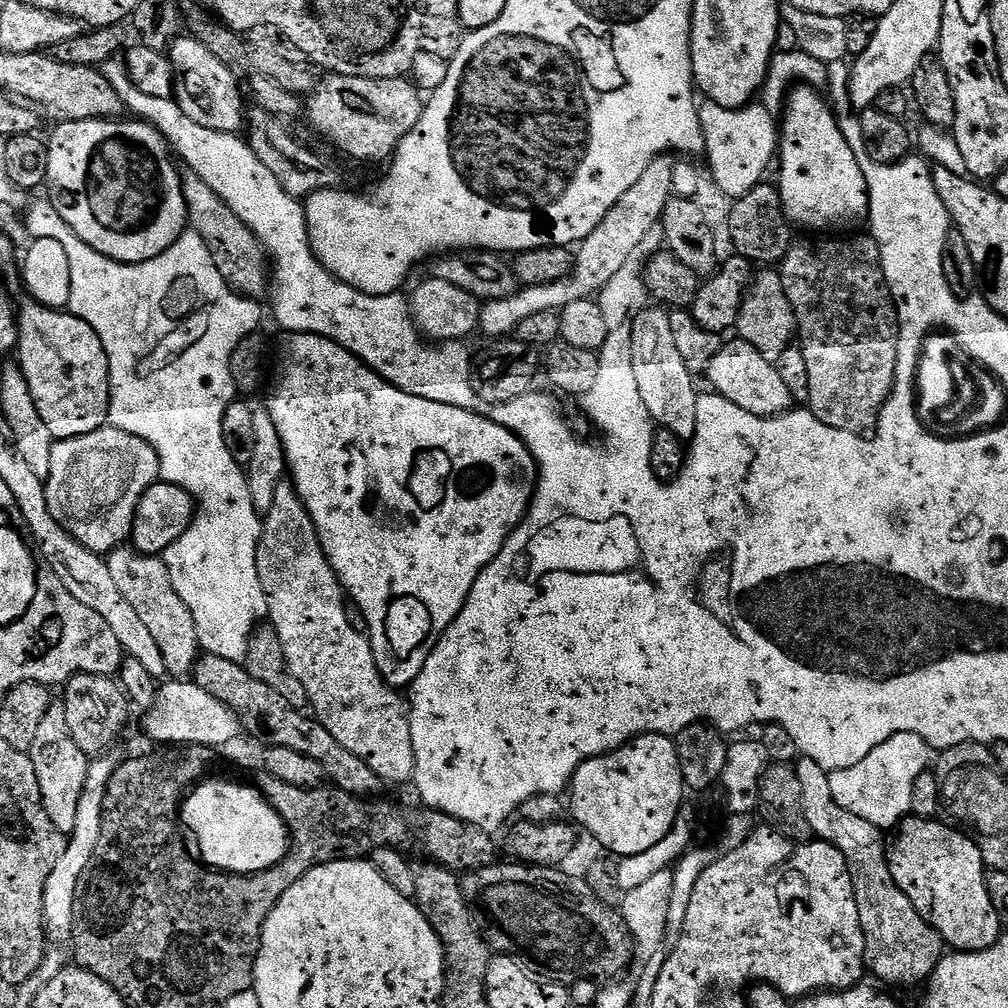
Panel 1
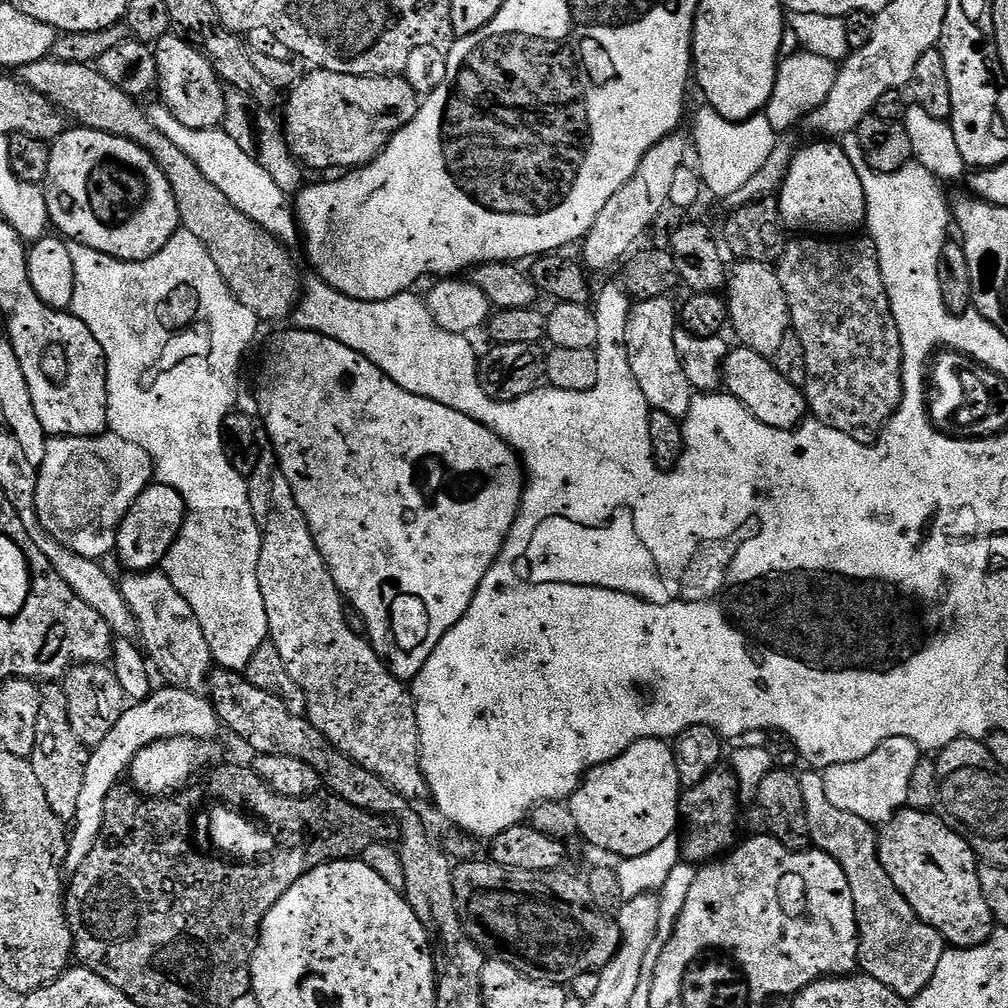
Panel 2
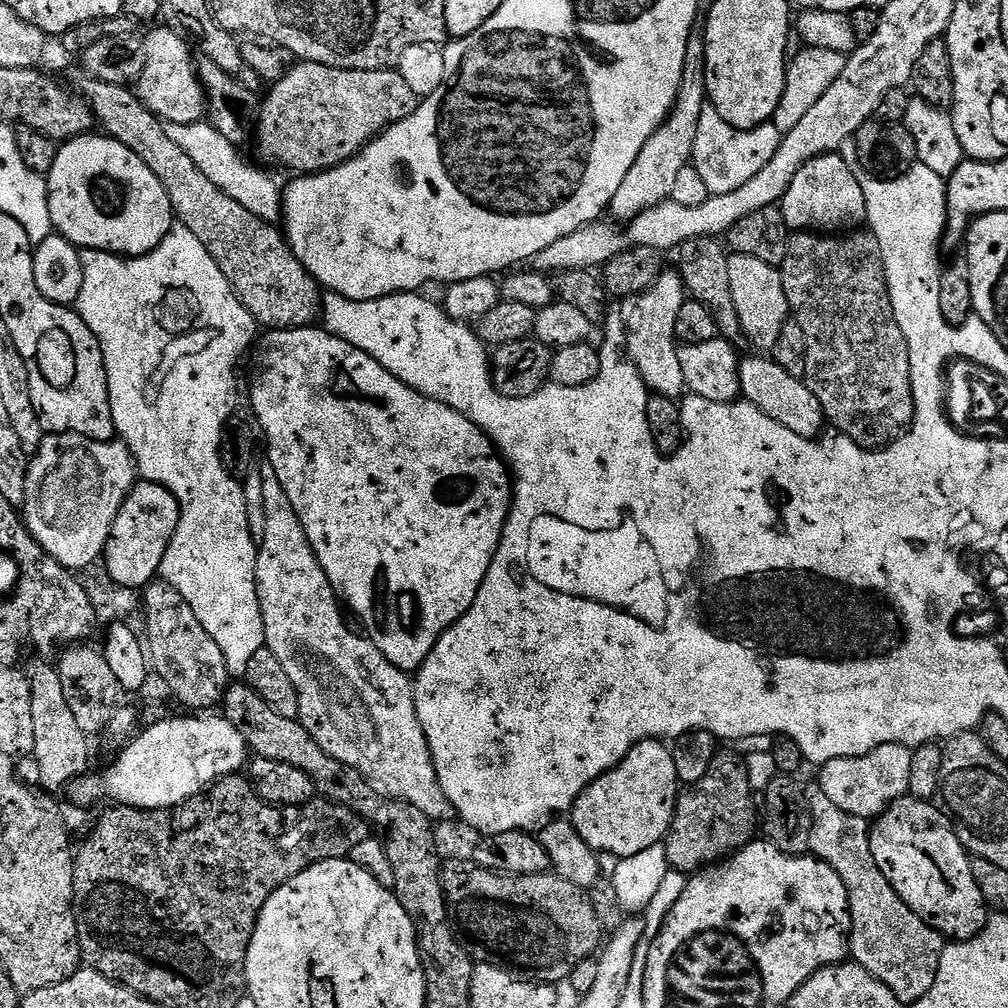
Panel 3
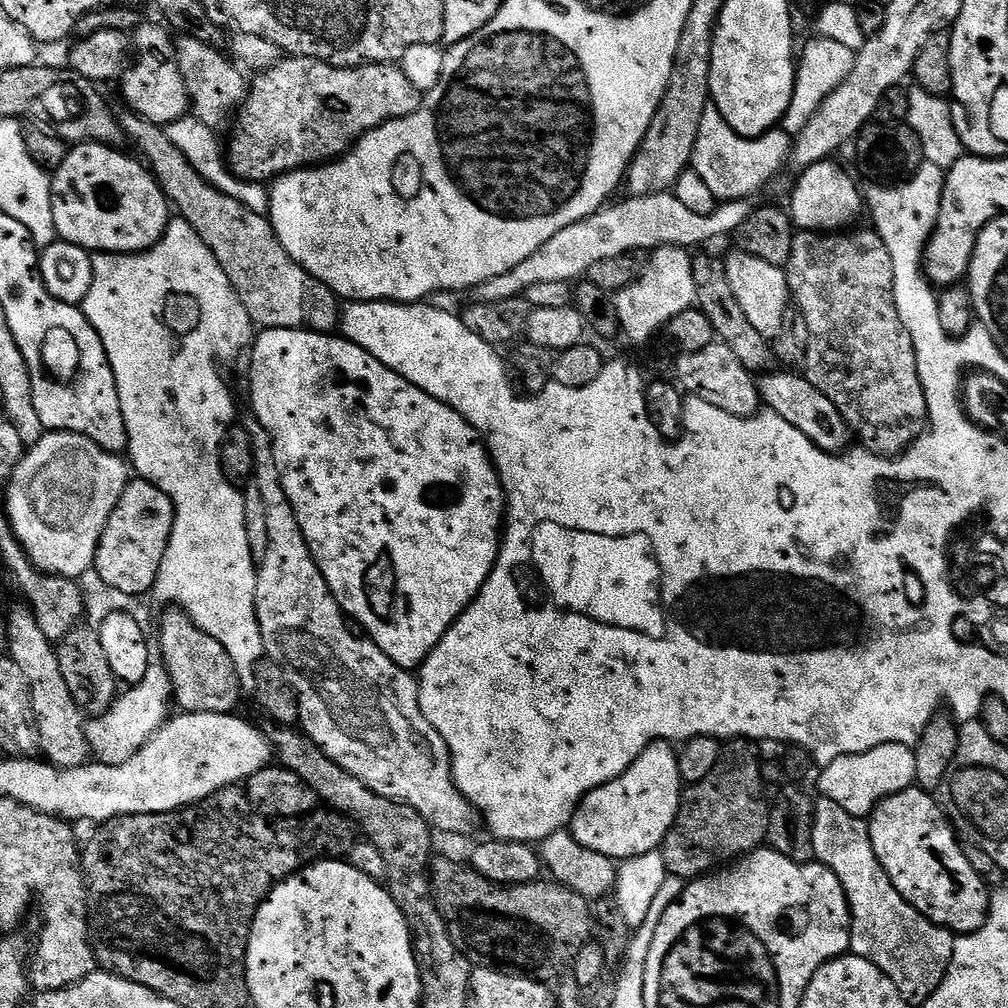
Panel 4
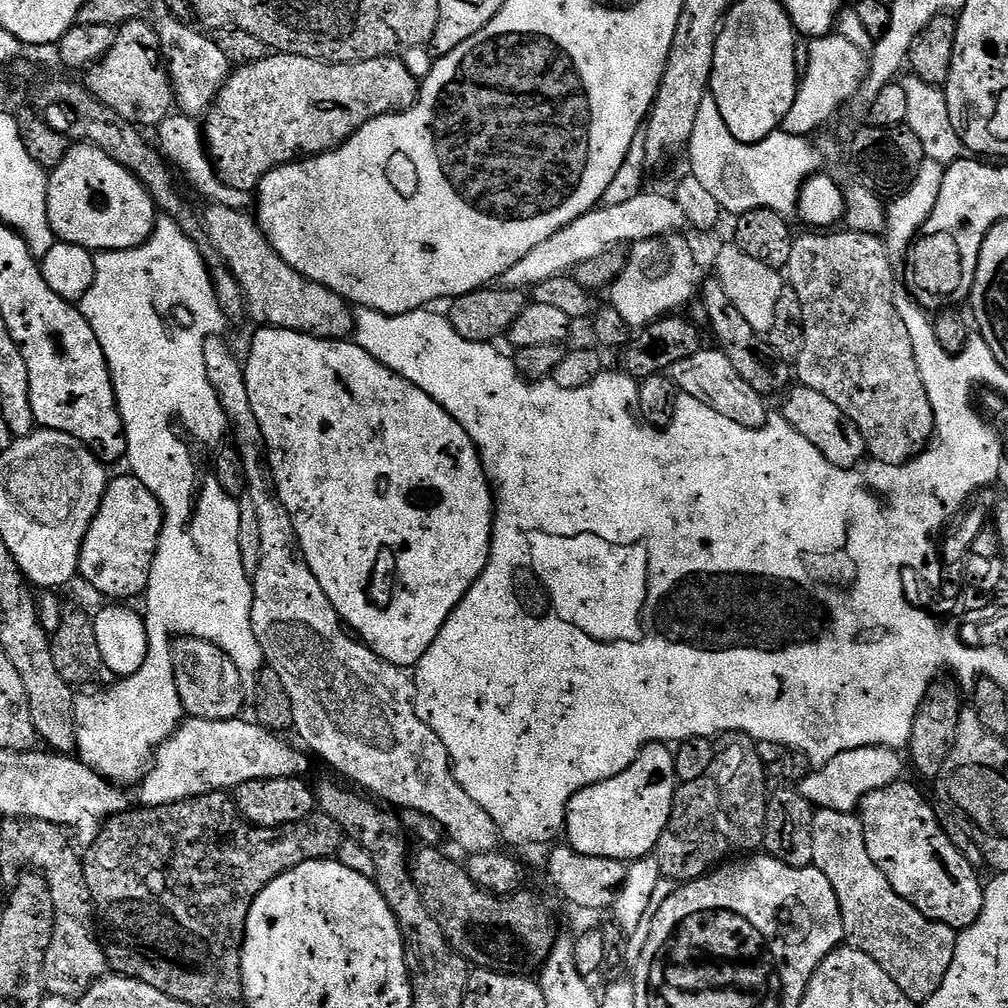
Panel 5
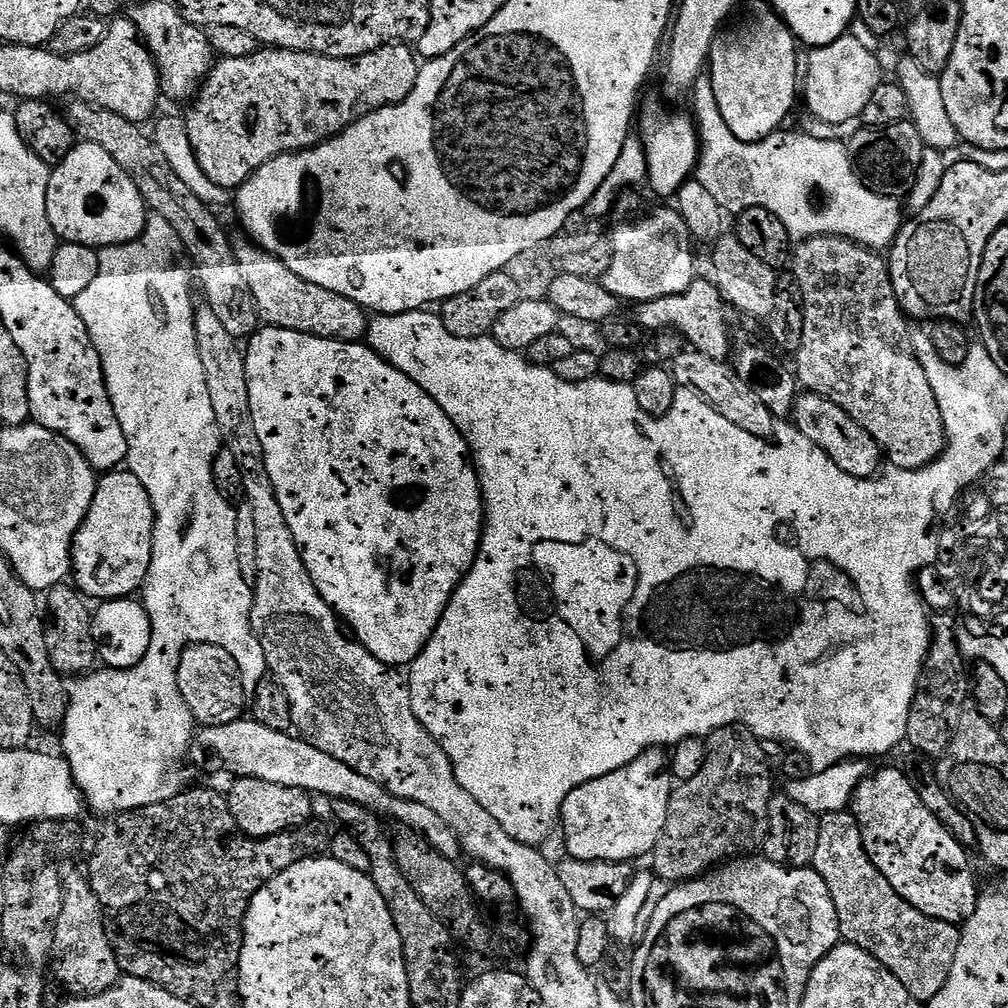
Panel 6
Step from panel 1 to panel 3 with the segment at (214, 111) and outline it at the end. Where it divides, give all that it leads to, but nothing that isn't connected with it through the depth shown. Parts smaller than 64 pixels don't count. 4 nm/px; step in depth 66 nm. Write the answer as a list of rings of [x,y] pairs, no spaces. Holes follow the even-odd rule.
[[[157,26],[149,36],[143,37],[146,50],[146,70],[142,70],[134,85],[136,97],[159,116],[165,125],[198,124],[205,119],[206,101],[204,88],[200,85],[200,74],[193,49],[174,30]]]

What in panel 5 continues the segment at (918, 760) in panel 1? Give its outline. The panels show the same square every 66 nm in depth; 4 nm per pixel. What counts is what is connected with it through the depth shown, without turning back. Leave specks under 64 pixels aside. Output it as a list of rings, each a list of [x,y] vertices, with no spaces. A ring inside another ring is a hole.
[[[878,746],[843,752],[838,754],[838,758],[830,758],[830,762],[811,771],[805,780],[799,781],[798,790],[811,802],[813,809],[855,813],[866,794],[882,790],[901,779],[900,771],[904,764],[900,756],[901,753],[895,748]]]

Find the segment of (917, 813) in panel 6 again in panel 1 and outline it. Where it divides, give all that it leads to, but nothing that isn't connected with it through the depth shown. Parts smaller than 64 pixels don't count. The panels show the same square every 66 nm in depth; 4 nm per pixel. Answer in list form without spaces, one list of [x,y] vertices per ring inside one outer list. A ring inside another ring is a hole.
[[[909,815],[895,829],[896,837],[887,849],[888,865],[894,882],[914,902],[914,910],[944,939],[949,949],[958,952],[981,952],[994,946],[1002,935],[998,910],[990,902],[986,865],[978,846],[951,823],[939,824],[939,819]]]

